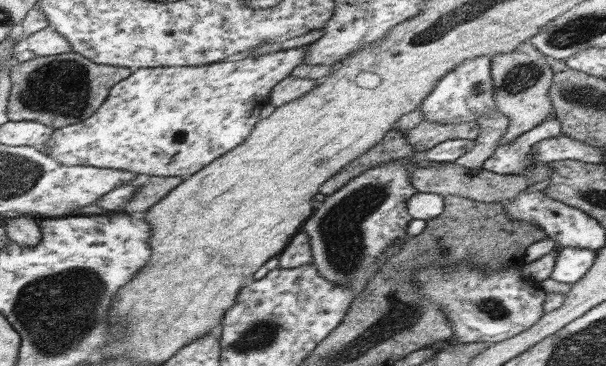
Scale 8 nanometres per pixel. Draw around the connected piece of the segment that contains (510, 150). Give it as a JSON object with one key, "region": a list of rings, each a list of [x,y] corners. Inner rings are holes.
{"region":[[[556,112],[550,113],[546,122],[527,131],[514,142],[497,146],[490,158],[484,160],[481,170],[496,172],[502,175],[520,175],[530,165],[534,165],[532,147],[544,139],[561,135],[561,123],[557,119]]]}

